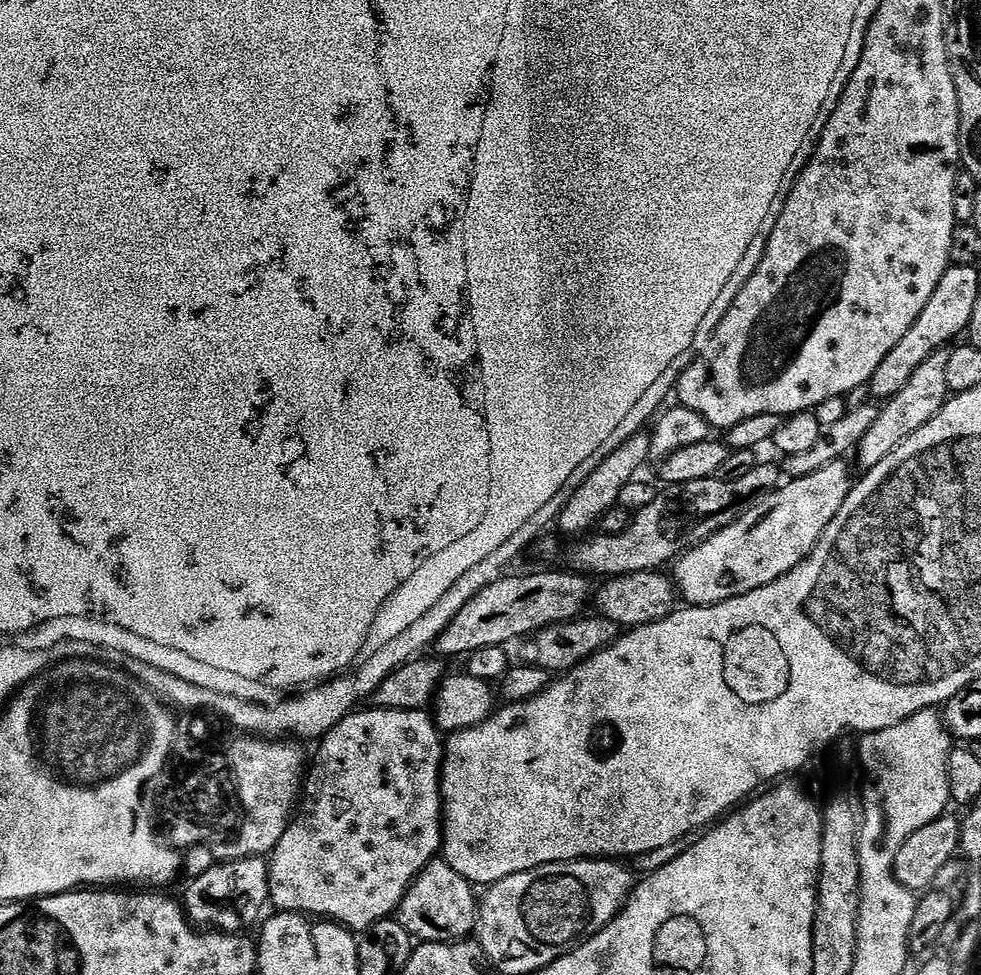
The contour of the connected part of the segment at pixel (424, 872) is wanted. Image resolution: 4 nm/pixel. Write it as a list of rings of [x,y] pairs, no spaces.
[[[431,860],[416,875],[416,881],[402,898],[398,909],[400,924],[416,942],[451,944],[453,940],[467,940],[478,924],[478,896],[472,891],[473,885],[465,876],[458,874],[458,870],[449,866],[447,860]]]

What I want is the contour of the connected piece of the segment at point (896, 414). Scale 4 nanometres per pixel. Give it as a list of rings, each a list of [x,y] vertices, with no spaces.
[[[939,348],[937,352],[930,354],[930,358],[926,358],[926,362],[922,362],[922,366],[918,366],[918,370],[914,370],[910,382],[906,382],[906,386],[902,386],[898,394],[883,401],[874,426],[866,431],[865,437],[854,451],[854,458],[860,463],[861,473],[869,472],[874,466],[878,466],[882,458],[890,458],[890,454],[894,454],[894,450],[898,450],[898,446],[902,446],[902,442],[910,438],[910,434],[922,430],[926,422],[930,422],[944,409],[950,399],[946,386],[946,365],[949,362],[949,349]]]

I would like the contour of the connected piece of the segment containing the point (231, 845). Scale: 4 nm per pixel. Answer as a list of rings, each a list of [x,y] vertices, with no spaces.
[[[253,736],[238,738],[233,744],[231,741],[228,753],[233,763],[233,777],[240,796],[244,796],[244,806],[248,808],[248,824],[244,824],[244,832],[236,830],[227,837],[224,848],[212,849],[218,862],[269,855],[288,829],[306,778],[306,756],[304,760],[297,743]]]

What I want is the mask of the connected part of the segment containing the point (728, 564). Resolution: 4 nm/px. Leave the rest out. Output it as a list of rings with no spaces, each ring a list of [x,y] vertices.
[[[843,459],[832,461],[816,473],[781,483],[780,487],[769,496],[757,500],[749,512],[742,514],[742,518],[718,530],[718,534],[714,534],[706,542],[685,552],[670,568],[679,599],[688,606],[721,604],[730,598],[750,594],[750,590],[758,590],[794,570],[794,566],[801,564],[812,553],[814,546],[822,538],[826,526],[830,526],[838,510],[842,510],[842,502],[846,502],[846,498],[852,493],[854,476],[848,473],[845,464]]]

